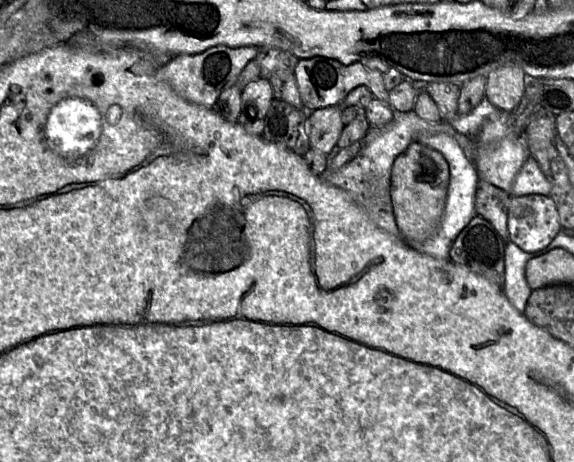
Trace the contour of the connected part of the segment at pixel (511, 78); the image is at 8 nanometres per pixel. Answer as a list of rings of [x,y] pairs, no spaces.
[[[503,65],[487,76],[486,98],[500,110],[512,113],[524,91],[525,73],[518,65]]]

